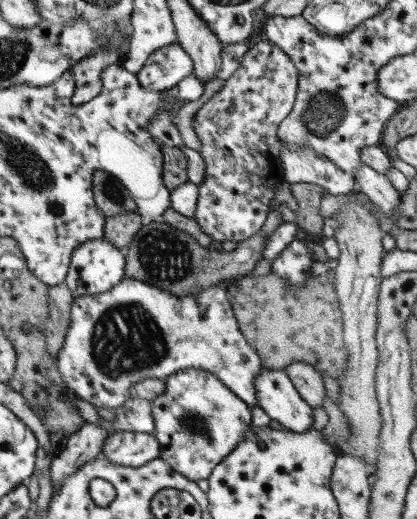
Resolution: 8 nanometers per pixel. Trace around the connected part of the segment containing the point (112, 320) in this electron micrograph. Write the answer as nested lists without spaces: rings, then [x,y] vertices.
[[[123,276],[104,293],[74,297],[69,309],[70,325],[55,359],[64,386],[94,408],[114,410],[124,404],[134,383],[143,379],[166,379],[178,371],[192,368],[210,373],[243,403],[256,406],[255,378],[263,367],[237,327],[226,293],[229,283],[222,280],[194,293],[170,295],[142,280]]]

